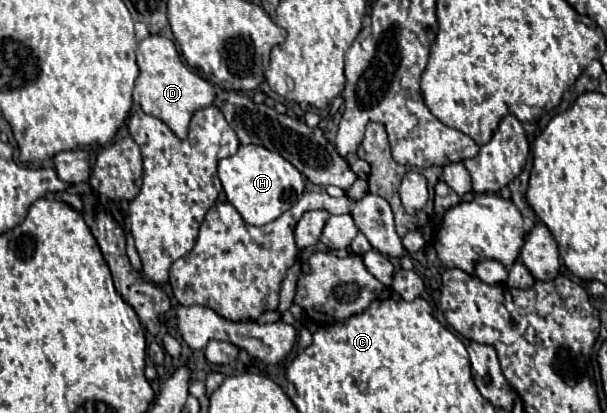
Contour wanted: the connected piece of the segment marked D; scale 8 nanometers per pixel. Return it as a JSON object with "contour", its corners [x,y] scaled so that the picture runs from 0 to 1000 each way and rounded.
{"contour":[[[247,85],[247,90],[234,94],[227,104],[224,138],[227,138],[231,182],[222,196],[219,245],[234,259],[237,274],[267,288],[287,317],[287,327],[293,337],[306,337],[310,298],[313,298],[320,269],[329,269],[353,249],[349,201],[333,191],[320,172],[313,172],[297,148],[290,109],[267,85]]]}

